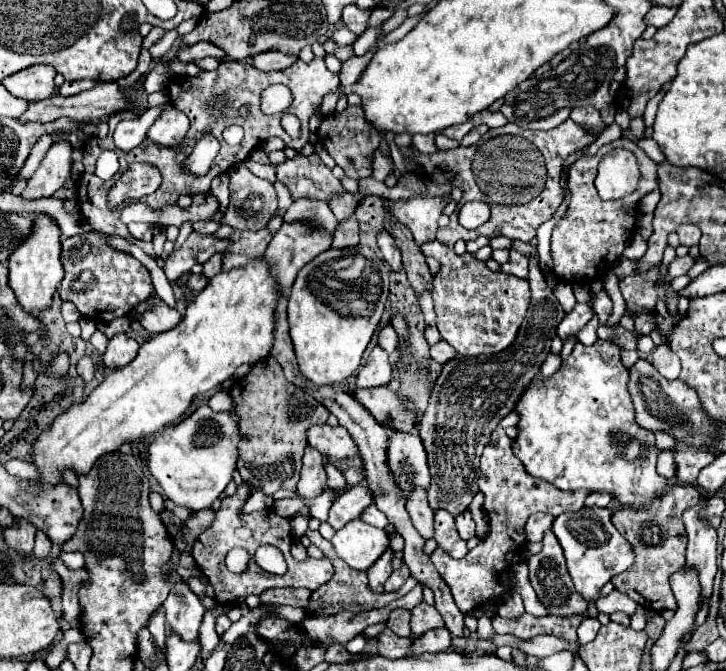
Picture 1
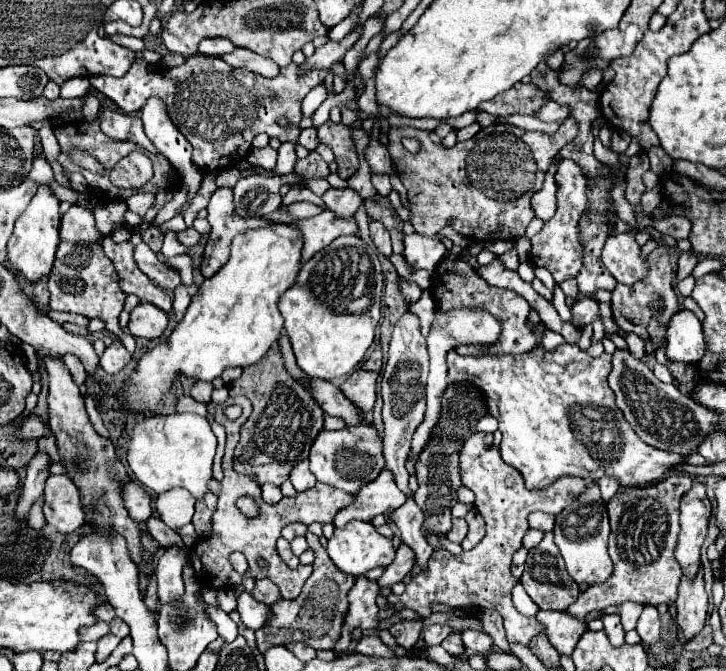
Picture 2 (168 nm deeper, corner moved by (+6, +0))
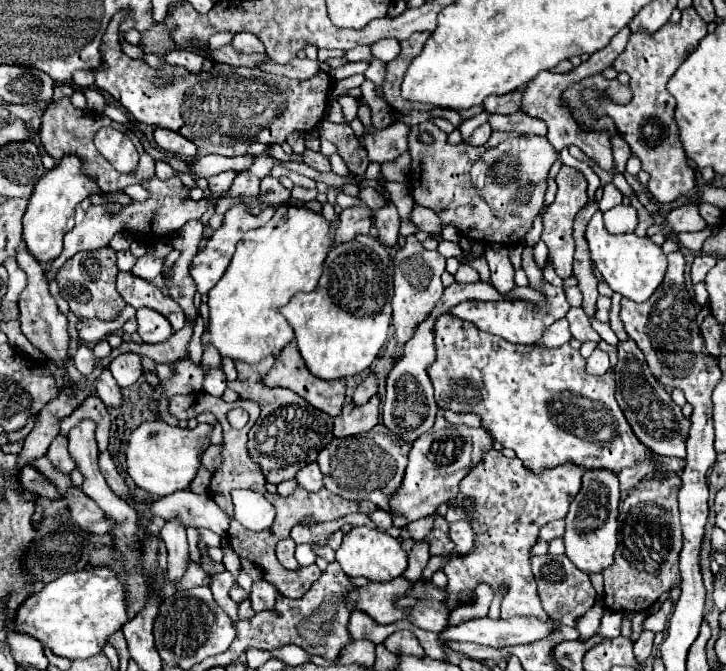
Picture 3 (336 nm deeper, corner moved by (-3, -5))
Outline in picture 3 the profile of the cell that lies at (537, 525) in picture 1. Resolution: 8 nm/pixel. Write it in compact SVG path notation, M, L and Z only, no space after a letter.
M552 520L540 530L540 538L546 542L554 538L562 538L562 534L564 534L564 520Z

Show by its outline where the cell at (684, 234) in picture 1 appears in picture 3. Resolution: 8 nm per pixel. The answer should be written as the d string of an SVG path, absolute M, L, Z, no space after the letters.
M684 204L676 210L672 210L668 214L668 224L666 226L650 226L647 229L647 236L652 236L656 232L662 232L662 234L680 234L680 232L694 232L698 228L708 228L708 224L702 220L702 216L698 214L698 206L696 204Z

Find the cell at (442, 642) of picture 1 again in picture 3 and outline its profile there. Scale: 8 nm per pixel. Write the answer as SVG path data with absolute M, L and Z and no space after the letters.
M514 616L510 620L492 620L492 618L474 618L458 626L450 626L440 634L440 642L458 640L474 642L492 648L506 648L518 644L532 644L550 636L560 624L556 620L538 620L528 616Z

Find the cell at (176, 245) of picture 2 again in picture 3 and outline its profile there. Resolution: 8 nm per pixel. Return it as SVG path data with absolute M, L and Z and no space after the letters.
M144 254L142 258L138 258L138 262L132 266L130 272L142 280L152 281L162 272L162 258Z

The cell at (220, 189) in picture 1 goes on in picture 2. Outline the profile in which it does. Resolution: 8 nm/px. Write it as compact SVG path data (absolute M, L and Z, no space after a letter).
M219 187L209 205L207 205L207 221L211 223L211 235L203 253L201 273L203 277L215 275L229 259L231 241L235 235L245 233L249 229L261 229L269 221L263 217L243 219L233 211L233 191L229 187Z

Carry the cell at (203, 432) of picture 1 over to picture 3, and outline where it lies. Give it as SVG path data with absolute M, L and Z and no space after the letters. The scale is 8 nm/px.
M150 420L142 422L128 440L126 446L126 472L130 478L140 486L142 490L156 494L156 496L168 496L176 490L184 490L190 486L190 482L196 476L196 470L200 466L200 446L206 438L212 434L212 424L198 424L194 430L168 426L162 420Z

